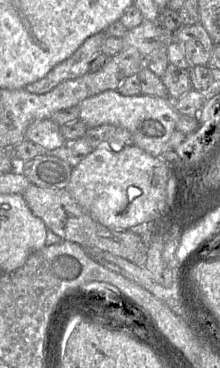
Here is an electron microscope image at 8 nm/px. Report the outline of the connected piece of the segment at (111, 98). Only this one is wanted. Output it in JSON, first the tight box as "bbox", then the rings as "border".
{"bbox":[78,90,180,157],"border":[[[106,90],[88,97],[78,106],[80,109],[79,119],[89,128],[103,124],[125,128],[132,134],[133,144],[154,157],[160,156],[163,145],[176,130],[176,123],[180,117],[170,98],[143,94],[124,96],[117,90]]]}

